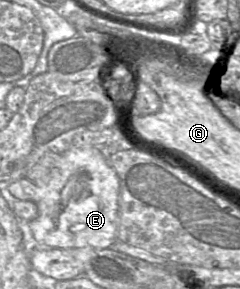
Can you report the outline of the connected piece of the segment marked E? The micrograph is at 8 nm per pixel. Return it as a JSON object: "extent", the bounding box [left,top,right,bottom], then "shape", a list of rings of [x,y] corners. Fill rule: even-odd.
{"extent":[28,148,120,249],"shape":[[[74,148],[65,152],[58,165],[53,172],[48,176],[48,180],[43,185],[37,185],[37,201],[35,204],[38,208],[38,216],[36,219],[28,222],[33,238],[40,244],[40,247],[48,247],[52,249],[77,249],[84,247],[93,247],[98,249],[108,249],[117,241],[118,231],[118,198],[119,198],[120,182],[114,169],[108,164],[101,151],[96,148]]]}

